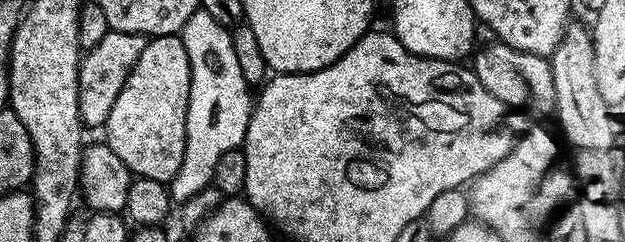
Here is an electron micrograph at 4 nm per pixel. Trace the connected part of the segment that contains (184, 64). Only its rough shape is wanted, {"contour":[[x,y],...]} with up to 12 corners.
{"contour":[[180,37],[149,38],[104,141],[167,184],[185,151],[191,68]]}

